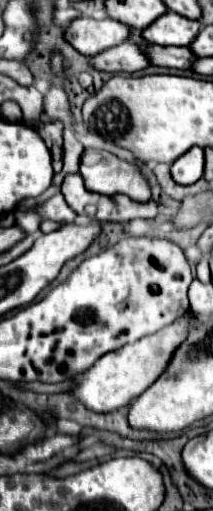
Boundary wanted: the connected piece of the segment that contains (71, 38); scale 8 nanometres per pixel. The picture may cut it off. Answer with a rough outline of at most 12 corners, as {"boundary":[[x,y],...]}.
{"boundary":[[80,17],[66,41],[84,57],[128,41],[116,19]]}

